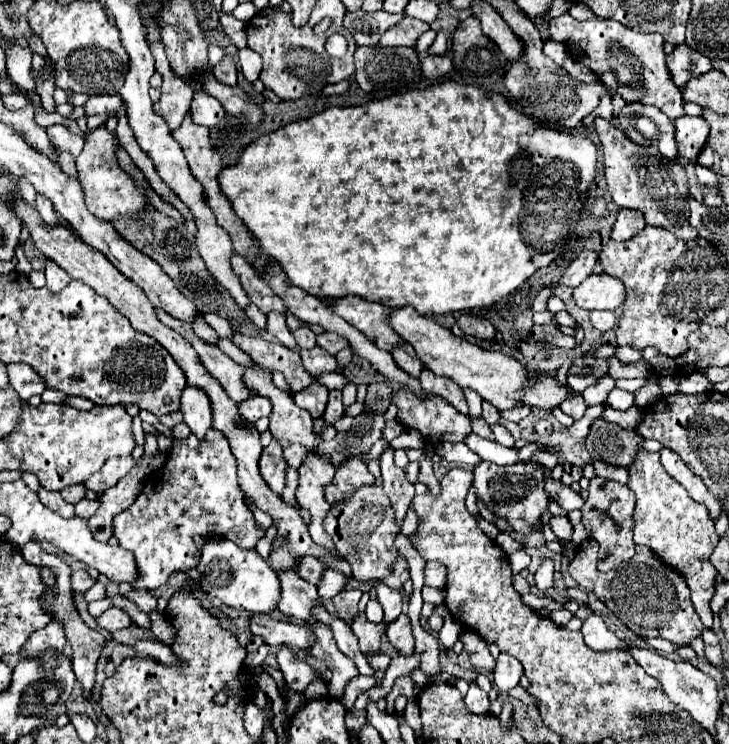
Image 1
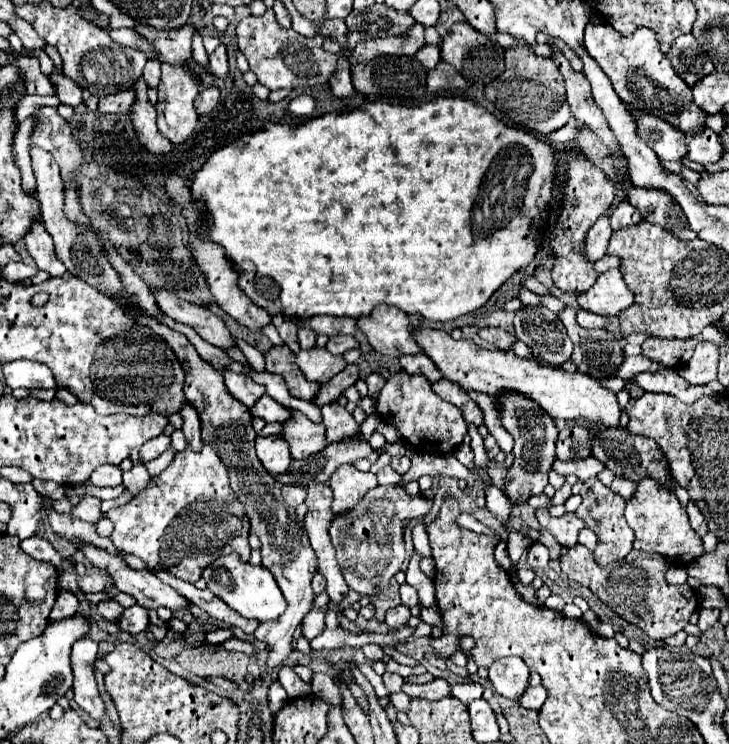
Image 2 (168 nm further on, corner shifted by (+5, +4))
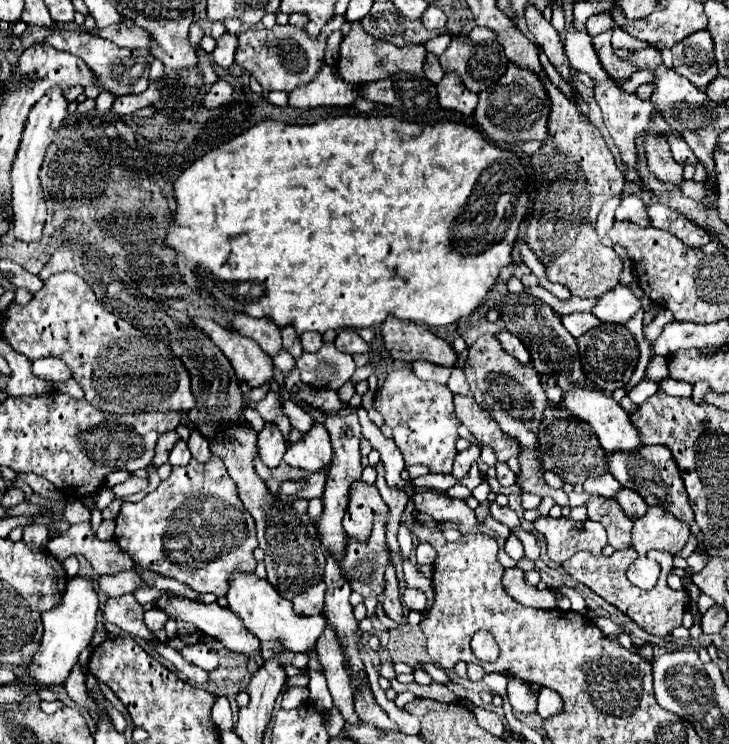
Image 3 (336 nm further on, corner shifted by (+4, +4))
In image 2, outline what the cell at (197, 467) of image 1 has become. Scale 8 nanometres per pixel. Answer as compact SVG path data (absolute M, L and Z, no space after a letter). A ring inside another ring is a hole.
M207 443L199 453L191 447L177 453L171 465L153 477L135 499L111 509L105 517L115 525L111 541L119 551L143 559L151 571L167 571L189 583L199 581L203 569L217 557L237 553L241 561L249 561L251 555L245 509L235 501L227 467Z

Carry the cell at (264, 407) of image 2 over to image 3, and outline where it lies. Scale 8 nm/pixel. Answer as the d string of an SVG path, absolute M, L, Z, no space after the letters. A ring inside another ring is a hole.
M284 399L282 401L282 409L284 409L284 415L290 419L290 423L300 431L300 433L306 433L310 429L310 425L314 423L314 419L294 401L290 399Z

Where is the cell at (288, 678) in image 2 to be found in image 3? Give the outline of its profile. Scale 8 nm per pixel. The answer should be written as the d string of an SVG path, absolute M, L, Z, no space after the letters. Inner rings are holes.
M290 687L288 691L284 691L284 699L282 699L282 707L284 709L294 709L300 707L308 701L310 691L306 687Z

